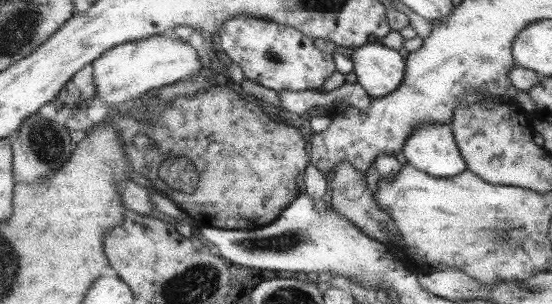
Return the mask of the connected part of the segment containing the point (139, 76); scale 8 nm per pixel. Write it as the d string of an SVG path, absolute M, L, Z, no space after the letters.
M171 34L153 35L130 43L121 43L104 52L93 66L94 98L109 105L112 112L139 101L145 92L175 84L183 78L193 79L203 68L197 50L187 41L174 38Z

